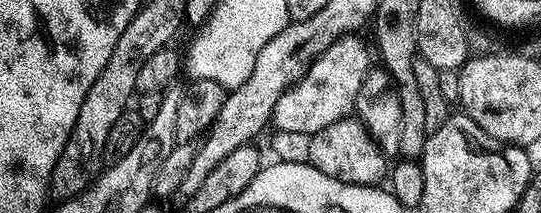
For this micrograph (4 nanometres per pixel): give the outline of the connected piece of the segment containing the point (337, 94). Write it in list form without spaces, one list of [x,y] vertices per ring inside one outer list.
[[[351,34],[335,41],[305,70],[305,76],[299,82],[281,94],[271,120],[278,130],[308,137],[354,114],[360,87],[371,70],[369,51],[364,41],[357,38],[361,37]]]

